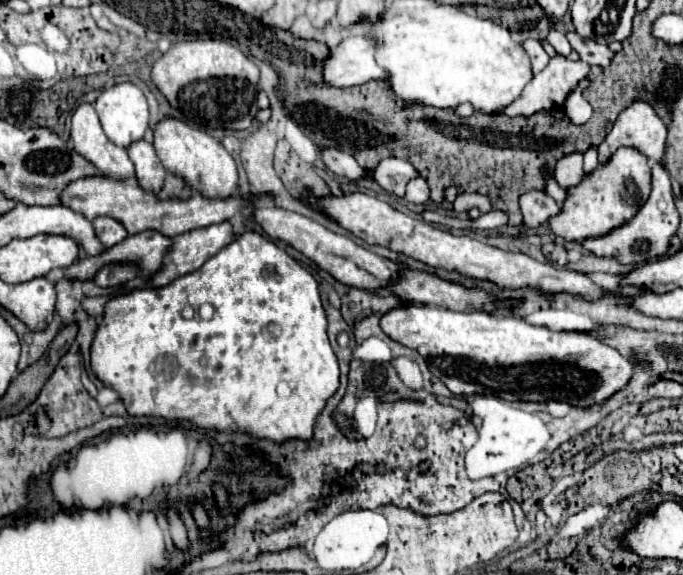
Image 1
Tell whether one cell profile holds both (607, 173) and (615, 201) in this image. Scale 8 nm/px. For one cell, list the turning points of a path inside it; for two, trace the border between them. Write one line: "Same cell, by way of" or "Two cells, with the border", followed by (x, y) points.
Same cell, by way of (608, 188)

